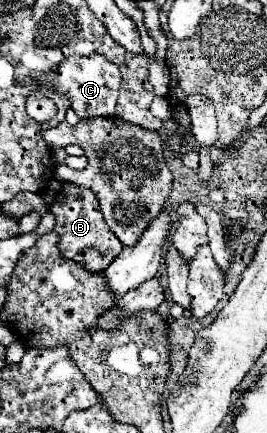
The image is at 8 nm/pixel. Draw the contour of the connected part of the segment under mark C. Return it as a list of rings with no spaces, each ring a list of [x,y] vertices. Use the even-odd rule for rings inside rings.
[[[69,55],[57,69],[39,77],[41,85],[53,85],[53,91],[67,97],[71,101],[71,109],[77,113],[79,119],[91,117],[113,117],[117,107],[117,91],[121,85],[121,73],[115,63],[105,59],[103,55]]]

